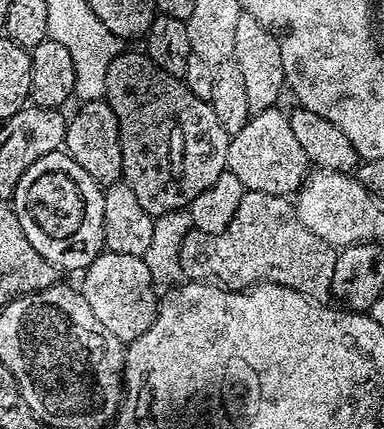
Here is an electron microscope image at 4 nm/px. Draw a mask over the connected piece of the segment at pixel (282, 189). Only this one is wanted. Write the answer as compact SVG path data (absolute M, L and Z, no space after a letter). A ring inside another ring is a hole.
M282 108L266 109L261 113L248 117L245 127L241 127L241 131L237 131L227 142L227 172L237 175L237 179L241 179L244 190L252 189L253 191L261 191L265 195L277 195L278 197L290 198L292 195L298 194L300 185L307 180L309 176L309 166L305 159L305 151L297 143L296 137L293 135L293 127L291 126L291 118L286 112L282 113Z

